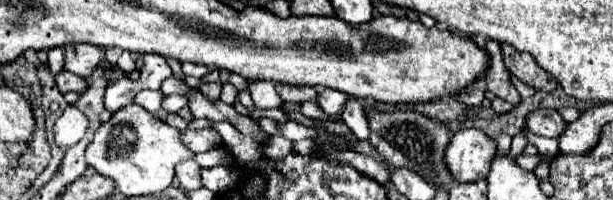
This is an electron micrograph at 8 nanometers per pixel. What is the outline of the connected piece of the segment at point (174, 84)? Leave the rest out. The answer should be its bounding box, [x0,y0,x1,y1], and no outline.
[160,77,190,95]

